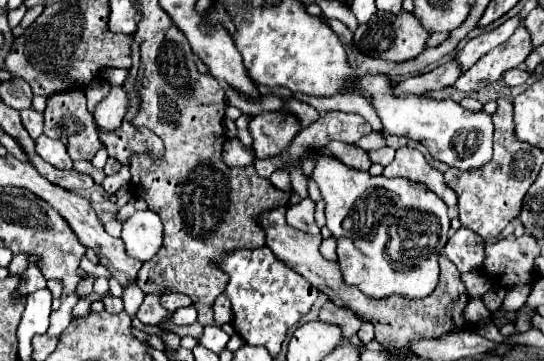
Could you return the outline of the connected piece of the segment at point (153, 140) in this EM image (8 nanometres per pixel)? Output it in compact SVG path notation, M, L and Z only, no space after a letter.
M124 121L114 131L98 131L98 135L108 149L108 155L118 159L122 165L128 165L128 157L132 153L152 153L156 159L160 159L160 153L164 153L160 137L146 127L132 125L130 121Z

